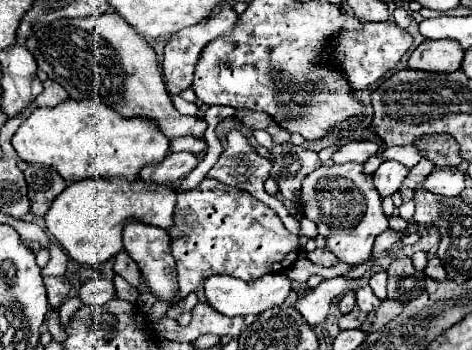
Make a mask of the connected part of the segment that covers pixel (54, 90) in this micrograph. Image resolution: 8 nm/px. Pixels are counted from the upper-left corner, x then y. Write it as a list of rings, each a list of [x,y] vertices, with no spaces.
[[[47,80],[43,86],[45,86],[45,90],[35,98],[35,106],[49,106],[49,108],[53,108],[53,106],[57,106],[63,100],[69,98],[65,88],[61,88],[61,84],[57,84],[55,80]]]

